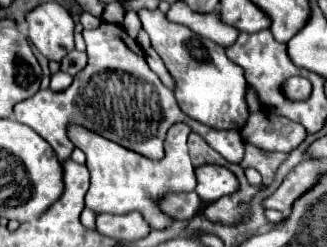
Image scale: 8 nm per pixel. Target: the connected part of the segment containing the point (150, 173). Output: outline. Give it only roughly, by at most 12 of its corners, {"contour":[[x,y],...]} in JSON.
{"contour":[[82,126],[86,154],[96,214],[140,212],[156,228],[168,194],[196,188],[186,138],[168,130],[162,160],[126,150]]}

